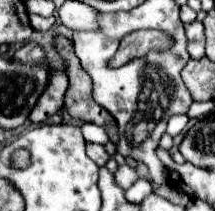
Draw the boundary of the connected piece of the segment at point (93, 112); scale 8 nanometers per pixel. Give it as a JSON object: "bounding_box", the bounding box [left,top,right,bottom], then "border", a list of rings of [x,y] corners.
{"bounding_box":[53,35,119,143],"border":[[[57,35],[55,41],[53,41],[53,47],[65,59],[65,63],[67,63],[65,71],[69,75],[69,89],[67,89],[65,99],[63,99],[63,109],[73,119],[101,125],[107,131],[109,139],[113,143],[117,143],[119,135],[117,135],[115,119],[103,107],[99,107],[93,101],[93,97],[91,97],[91,77],[79,65],[79,59],[73,55],[75,51],[71,49],[71,39],[67,39],[65,35]]]}

